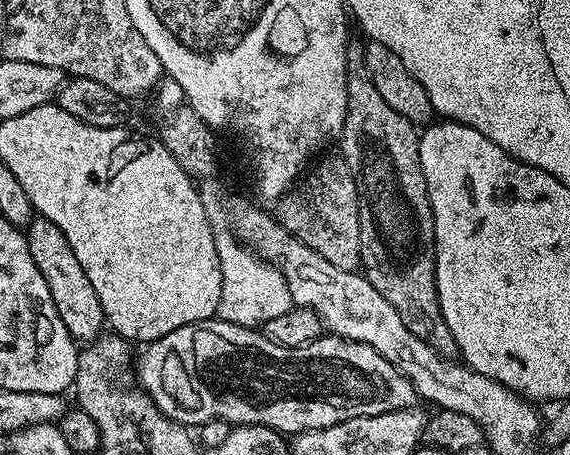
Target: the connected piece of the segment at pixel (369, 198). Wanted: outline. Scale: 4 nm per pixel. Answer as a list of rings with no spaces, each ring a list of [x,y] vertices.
[[[354,44],[346,48],[346,115],[340,139],[341,157],[345,158],[358,189],[360,212],[360,263],[366,279],[400,312],[400,320],[408,324],[408,332],[420,336],[443,358],[454,358],[459,353],[452,328],[444,320],[438,303],[436,272],[434,271],[434,213],[428,200],[424,172],[420,168],[418,135],[415,123],[396,112],[376,92],[376,84],[362,63],[363,47]]]

